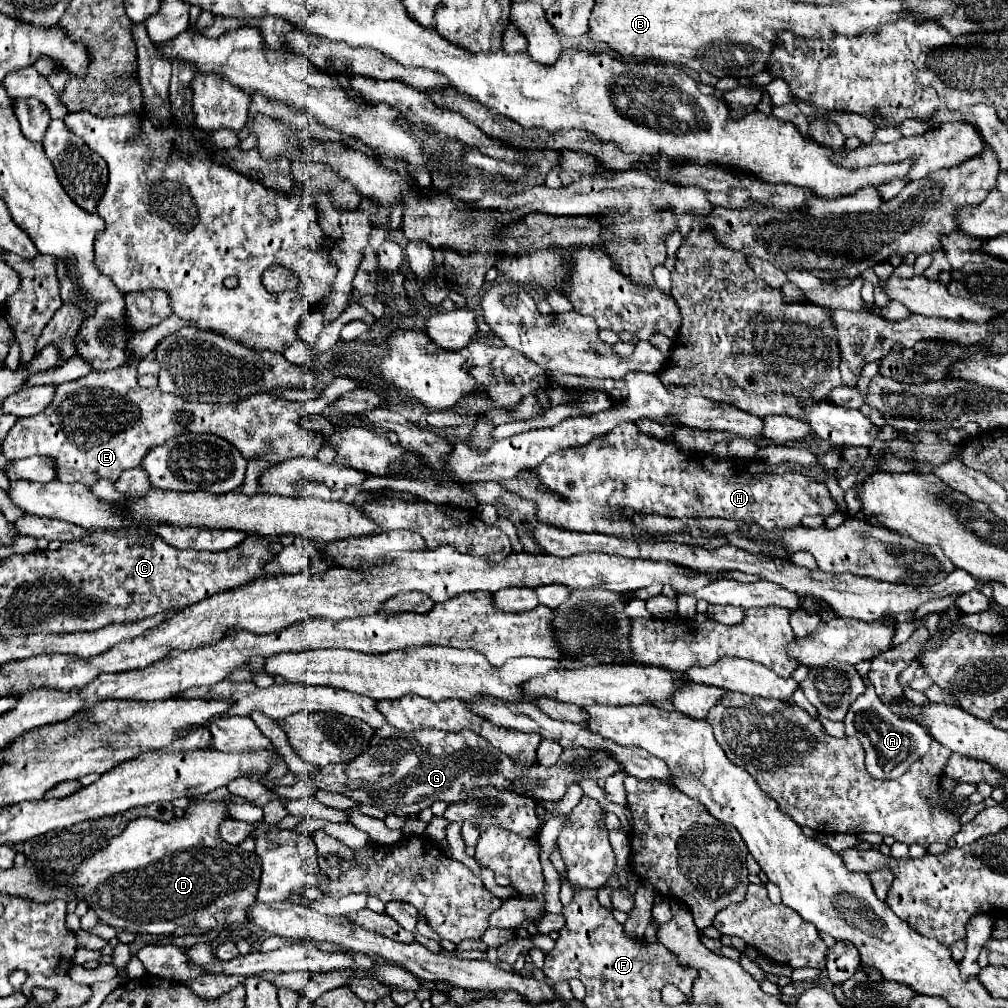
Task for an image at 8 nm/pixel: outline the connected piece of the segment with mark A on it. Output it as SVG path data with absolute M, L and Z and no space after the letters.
M866 678L866 692L848 708L848 714L844 718L846 724L846 736L856 736L860 744L866 750L866 768L874 778L898 778L902 776L912 762L922 758L932 738L926 734L926 730L910 720L898 718L890 708L886 708L880 698L874 692L874 686Z

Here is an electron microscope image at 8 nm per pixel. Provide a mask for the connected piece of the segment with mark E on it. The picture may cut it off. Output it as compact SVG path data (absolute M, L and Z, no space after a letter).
M130 364L58 384L50 406L36 416L16 420L2 442L2 454L6 458L48 456L56 462L56 480L94 486L102 478L116 482L124 470L140 466L150 448L188 432L216 434L236 446L246 460L268 460L272 464L294 456L316 458L322 448L322 434L302 426L300 402L288 402L272 394L220 406L184 402L160 388L140 388L136 368Z

